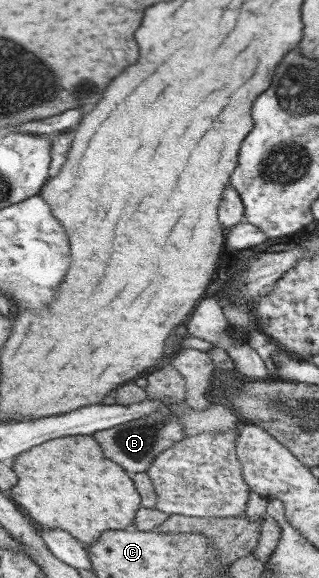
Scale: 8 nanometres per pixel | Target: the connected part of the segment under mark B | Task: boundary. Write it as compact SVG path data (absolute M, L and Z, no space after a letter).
M168 409L154 410L148 415L128 420L126 423L94 432L92 436L101 447L106 459L113 463L121 464L125 471L131 473L146 472L156 456L165 449L172 447L181 439L184 439L183 425L181 421L171 414Z

